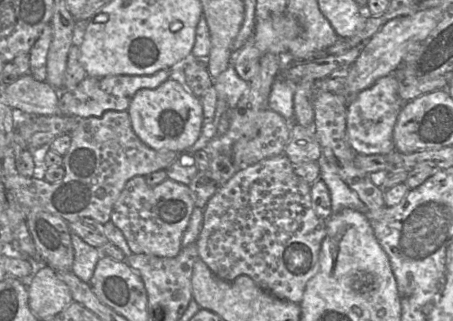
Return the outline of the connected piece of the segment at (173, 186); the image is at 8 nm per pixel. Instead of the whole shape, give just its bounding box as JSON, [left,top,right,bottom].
[110,176,194,258]

